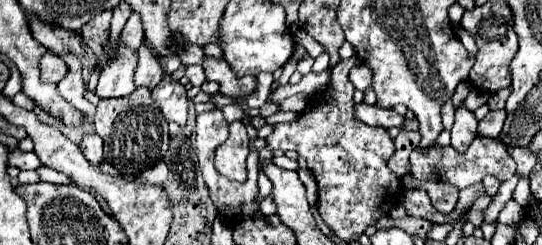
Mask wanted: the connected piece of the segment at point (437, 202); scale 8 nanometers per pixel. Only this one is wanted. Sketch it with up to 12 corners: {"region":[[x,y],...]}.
{"region":[[401,178],[405,190],[424,189],[431,205],[451,213],[459,189],[439,181]]}

